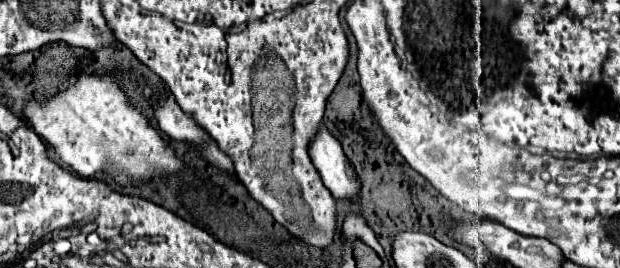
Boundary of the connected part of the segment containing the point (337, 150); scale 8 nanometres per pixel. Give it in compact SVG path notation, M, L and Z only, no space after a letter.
M319 124L317 134L311 138L309 158L335 198L353 198L359 192L357 174L343 154L339 140L333 138L325 124Z

